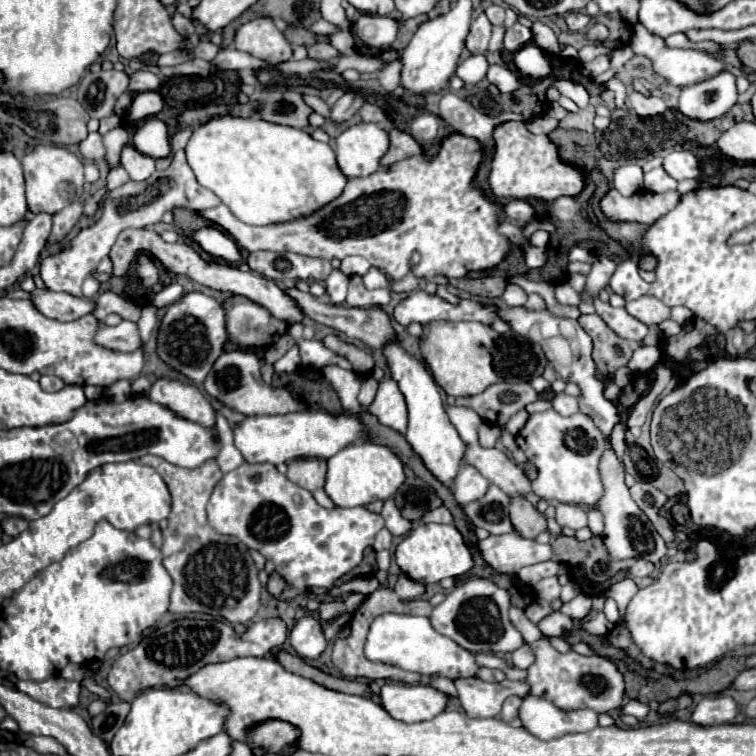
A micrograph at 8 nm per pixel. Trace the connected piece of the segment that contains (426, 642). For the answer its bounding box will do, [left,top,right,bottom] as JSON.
[364,614,478,680]

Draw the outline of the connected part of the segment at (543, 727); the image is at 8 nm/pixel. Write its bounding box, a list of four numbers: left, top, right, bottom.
[520,696,598,740]

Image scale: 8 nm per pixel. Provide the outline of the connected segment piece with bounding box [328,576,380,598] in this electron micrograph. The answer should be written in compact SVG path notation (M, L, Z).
M358 576L352 578L350 582L344 582L340 586L334 586L328 590L328 596L338 598L342 594L352 594L352 592L362 592L362 594L372 594L376 588L380 586L380 582L374 576Z

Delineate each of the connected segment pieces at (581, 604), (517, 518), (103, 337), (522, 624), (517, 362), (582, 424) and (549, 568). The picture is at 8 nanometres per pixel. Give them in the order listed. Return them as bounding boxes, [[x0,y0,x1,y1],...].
[[560,594,592,618],[510,496,546,538],[94,322,140,352],[510,606,546,644],[420,322,546,396],[516,410,604,506],[516,560,560,586]]

